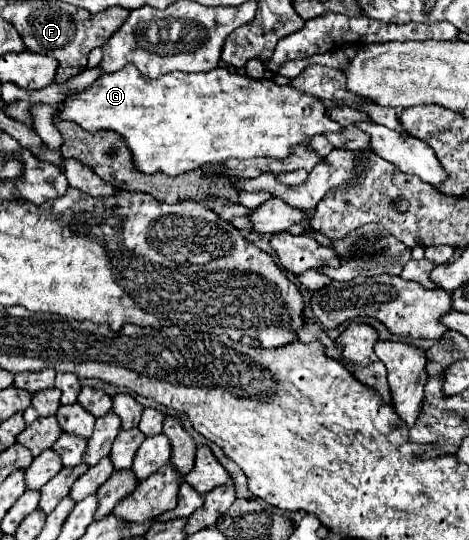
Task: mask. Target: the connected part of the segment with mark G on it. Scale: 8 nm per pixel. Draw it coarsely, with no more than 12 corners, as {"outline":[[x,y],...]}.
{"outline":[[133,64],[59,118],[139,172],[283,160],[341,132],[319,98],[215,68]]}

